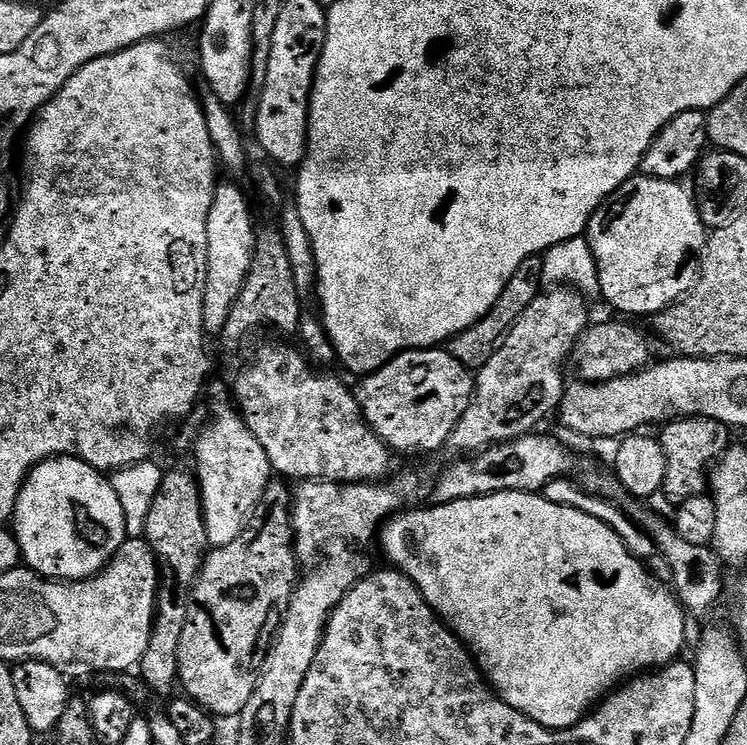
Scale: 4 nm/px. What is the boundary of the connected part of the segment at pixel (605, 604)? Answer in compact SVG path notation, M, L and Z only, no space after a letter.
M499 492L489 496L475 496L465 500L455 500L449 504L433 503L432 508L418 508L414 512L405 511L385 523L378 536L378 544L384 547L393 569L409 576L418 586L422 598L435 610L436 615L451 628L452 633L464 643L472 653L476 667L484 673L484 679L492 686L493 692L518 710L526 718L538 722L547 728L573 728L584 719L609 694L616 691L625 682L647 673L649 670L663 668L681 659L680 651L685 651L686 612L676 599L671 587L659 584L645 565L625 546L622 538L598 522L590 514L570 506L558 506L534 492Z

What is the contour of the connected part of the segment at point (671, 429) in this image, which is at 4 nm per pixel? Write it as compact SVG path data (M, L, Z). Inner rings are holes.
M709 416L676 418L663 425L664 433L659 433L660 445L666 450L666 482L662 496L678 506L690 498L705 495L710 488L710 469L728 451L730 429L727 424Z

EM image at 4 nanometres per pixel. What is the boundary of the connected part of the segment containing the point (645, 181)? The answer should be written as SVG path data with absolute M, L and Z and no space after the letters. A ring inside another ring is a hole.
M643 174L631 176L625 184L618 186L618 190L614 190L614 194L608 196L588 222L586 239L592 246L600 274L599 293L610 307L617 308L620 311L617 313L625 317L657 316L683 300L700 281L710 232L704 227L693 193L689 189L687 192L682 185L674 180L650 178Z

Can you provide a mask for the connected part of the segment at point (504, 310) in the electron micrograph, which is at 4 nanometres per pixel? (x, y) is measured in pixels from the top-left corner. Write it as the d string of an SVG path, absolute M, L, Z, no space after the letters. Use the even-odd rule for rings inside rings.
M543 255L526 258L526 262L522 262L522 266L518 266L518 270L514 270L514 278L510 278L506 290L500 296L500 301L481 320L474 322L474 326L453 336L448 341L446 350L455 360L462 362L462 366L466 369L478 370L482 366L486 366L486 362L490 362L490 358L494 358L496 351L504 347L504 341L507 340L510 330L518 322L522 306L536 299L544 287Z

